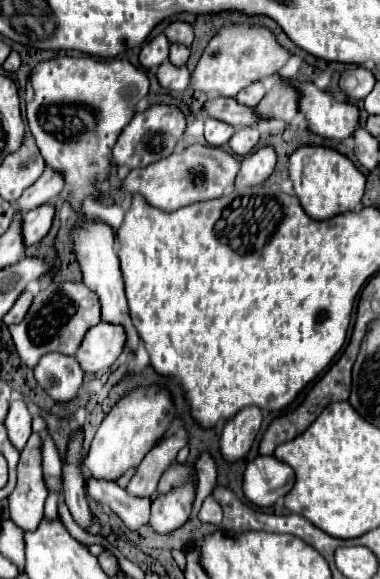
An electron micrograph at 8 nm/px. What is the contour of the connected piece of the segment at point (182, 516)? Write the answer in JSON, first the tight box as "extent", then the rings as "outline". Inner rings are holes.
{"extent":[149,480,197,534],"outline":[[[187,480],[183,486],[157,496],[151,504],[149,524],[161,534],[167,534],[167,532],[183,526],[191,516],[195,492],[197,492],[195,484],[191,480]]]}

